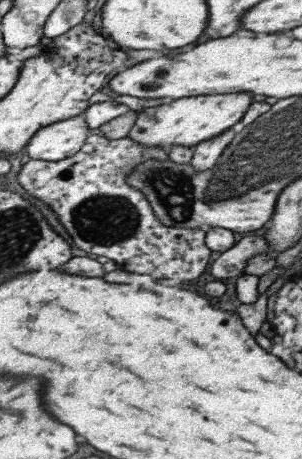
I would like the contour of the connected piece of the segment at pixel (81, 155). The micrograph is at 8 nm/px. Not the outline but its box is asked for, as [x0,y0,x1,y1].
[17,135,211,280]

